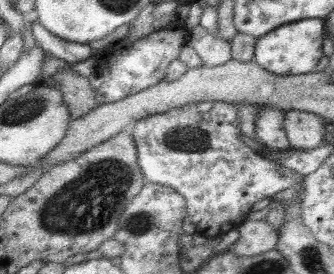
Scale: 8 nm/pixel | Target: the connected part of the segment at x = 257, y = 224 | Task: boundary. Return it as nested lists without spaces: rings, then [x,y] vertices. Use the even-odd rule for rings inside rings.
[[[243,220],[237,227],[238,238],[229,251],[238,256],[250,256],[273,250],[278,231],[265,220]]]

